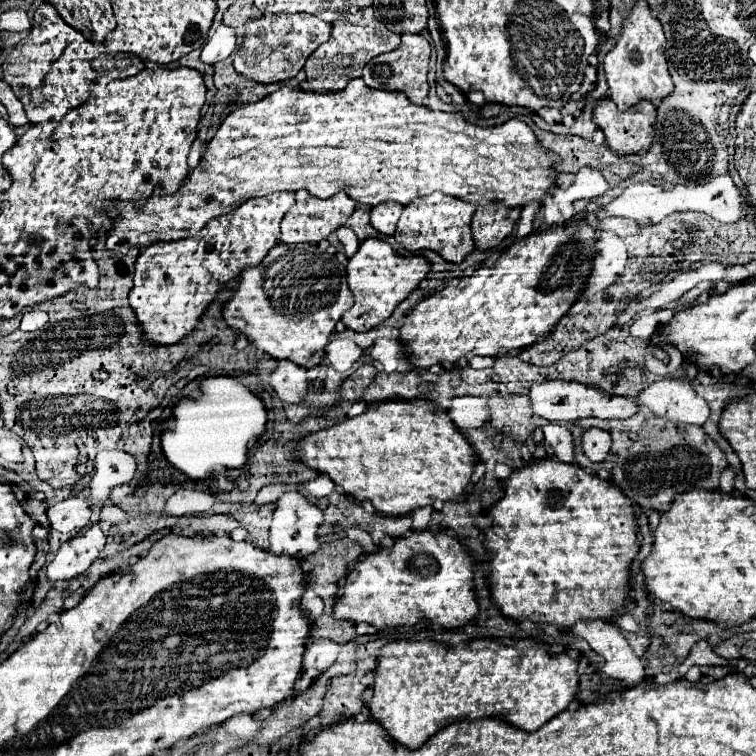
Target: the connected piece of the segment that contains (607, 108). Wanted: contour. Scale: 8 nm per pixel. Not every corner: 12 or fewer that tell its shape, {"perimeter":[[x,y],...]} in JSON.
{"perimeter":[[612,99],[594,123],[620,157],[644,153],[654,139],[656,107],[642,101],[620,113]]}

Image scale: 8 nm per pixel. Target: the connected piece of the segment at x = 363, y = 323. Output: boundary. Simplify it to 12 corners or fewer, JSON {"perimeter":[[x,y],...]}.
{"perimeter":[[366,239],[348,261],[354,307],[342,323],[370,331],[426,279],[424,257]]}

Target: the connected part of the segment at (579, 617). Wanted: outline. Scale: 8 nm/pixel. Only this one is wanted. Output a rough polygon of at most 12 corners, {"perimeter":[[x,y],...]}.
{"perimeter":[[578,465],[506,479],[484,531],[504,617],[612,621],[634,505]]}

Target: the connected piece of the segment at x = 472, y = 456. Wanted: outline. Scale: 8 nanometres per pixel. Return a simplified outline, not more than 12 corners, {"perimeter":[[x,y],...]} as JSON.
{"perimeter":[[424,399],[372,403],[298,455],[358,503],[460,499],[478,463]]}

